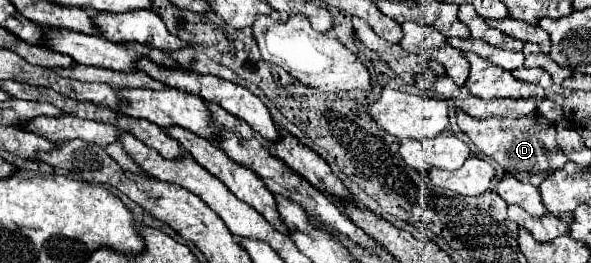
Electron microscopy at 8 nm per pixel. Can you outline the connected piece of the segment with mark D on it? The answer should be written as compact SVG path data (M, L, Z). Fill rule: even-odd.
M456 111L456 121L460 131L468 135L486 157L500 163L508 173L512 173L522 183L540 185L540 181L548 177L548 173L556 171L568 161L556 143L554 125L540 113L526 115L524 119L496 119L496 117L474 119L464 111Z

